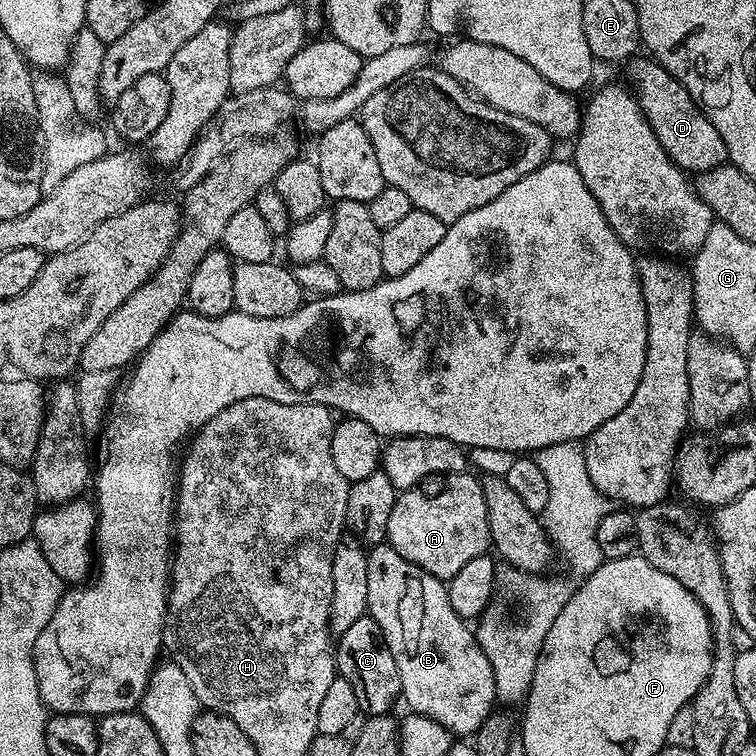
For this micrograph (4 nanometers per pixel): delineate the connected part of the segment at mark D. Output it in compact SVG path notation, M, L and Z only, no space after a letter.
M633 58L627 61L627 83L669 158L688 174L714 170L719 164L725 163L728 160L728 151L726 142L722 142L722 134L714 130L714 122L706 118L704 111L682 86L682 82L678 82L678 78L671 76L655 59L640 59Z

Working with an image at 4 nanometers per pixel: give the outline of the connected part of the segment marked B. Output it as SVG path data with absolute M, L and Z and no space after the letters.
M387 542L375 545L368 552L368 569L367 615L372 616L374 622L378 622L386 638L386 646L390 646L394 662L398 662L403 703L408 703L412 707L409 709L415 715L438 722L453 737L471 737L478 730L478 726L486 722L497 703L494 670L480 648L480 643L476 641L475 631L458 614L454 614L447 583L414 566L414 562L402 558L402 554L398 554L398 550L394 550Z

